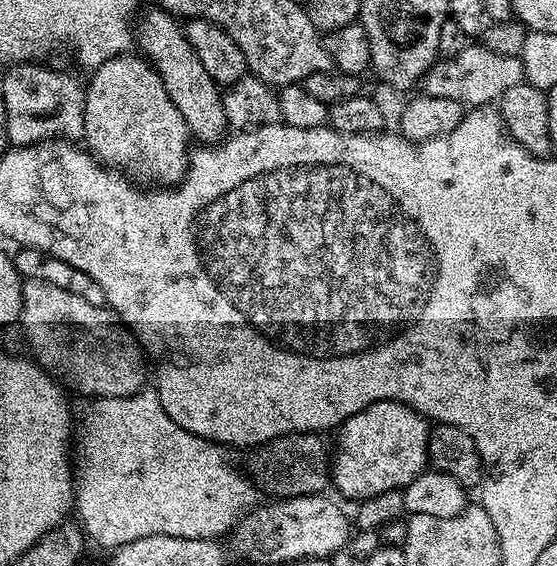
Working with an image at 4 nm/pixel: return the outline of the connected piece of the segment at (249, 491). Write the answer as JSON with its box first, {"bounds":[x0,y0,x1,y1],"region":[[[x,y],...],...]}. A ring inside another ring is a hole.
{"bounds":[74,389,257,549],"region":[[[141,389],[136,395],[126,397],[96,397],[84,411],[84,420],[78,423],[78,438],[74,443],[74,511],[80,514],[79,522],[89,540],[92,539],[100,547],[115,549],[126,545],[130,541],[138,541],[138,537],[154,537],[165,535],[166,537],[190,537],[191,539],[220,539],[227,536],[235,528],[238,522],[236,507],[251,509],[257,506],[257,488],[251,478],[243,470],[240,471],[228,460],[228,455],[223,446],[212,443],[209,439],[198,437],[186,429],[176,427],[170,421],[166,409],[162,409],[162,401],[155,389]]]}

